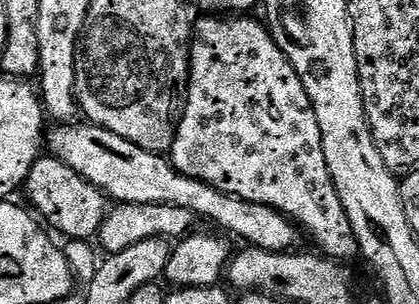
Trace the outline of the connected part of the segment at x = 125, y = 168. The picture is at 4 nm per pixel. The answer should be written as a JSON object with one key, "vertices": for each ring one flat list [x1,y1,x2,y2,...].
{"vertices":[[92,124,77,125,54,125,47,134,48,153,75,168,83,180,95,184,95,188,103,191,114,203,171,204,187,208,198,219,210,218,215,225,226,230,226,235,234,234,245,241,242,243,260,250,283,254,296,247,293,245,297,242,299,227,286,214,270,206,248,202,235,194,224,194,205,182,183,176,168,157,147,152,131,144,131,140,123,140,123,136,115,136,115,132,107,132,107,128]]}

